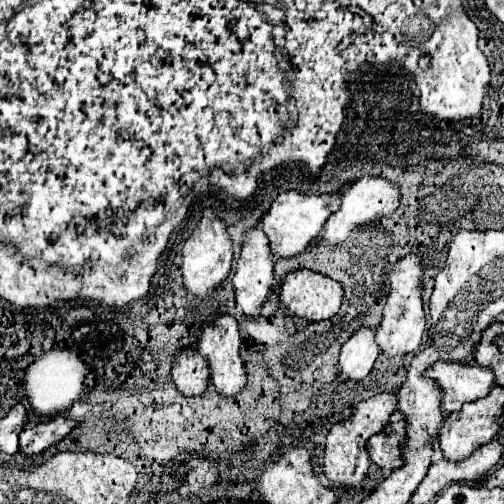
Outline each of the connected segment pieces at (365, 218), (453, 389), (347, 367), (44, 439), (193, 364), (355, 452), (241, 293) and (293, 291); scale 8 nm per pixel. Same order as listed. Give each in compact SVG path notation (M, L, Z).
M361 178L359 182L351 184L345 192L343 192L343 204L341 208L331 214L331 218L325 222L325 228L321 232L321 238L329 244L329 246L337 246L339 242L345 242L347 236L361 224L361 222L369 222L373 216L379 214L391 214L395 208L399 206L399 188L393 186L389 180L383 178Z
M435 362L435 366L425 374L437 380L443 388L445 396L441 400L441 410L445 414L457 412L465 402L485 398L485 394L495 386L493 370L479 364L465 366L455 362Z
M361 328L343 344L339 356L339 372L351 380L363 380L371 372L377 356L379 346L375 344L375 332Z
M55 416L55 418L49 418L47 422L39 422L33 428L25 428L19 434L19 452L23 456L41 454L51 444L55 444L57 440L67 436L73 426L75 426L73 420L69 420L65 416Z
M193 348L179 354L179 358L173 362L171 374L177 390L183 396L201 396L209 386L209 364Z
M379 394L355 406L353 416L347 422L335 424L327 436L327 450L323 470L329 482L337 486L359 486L369 470L369 454L365 450L367 440L381 432L389 422L389 416L397 410L397 396L395 394Z
M255 226L243 234L243 252L233 276L233 288L235 288L237 306L241 308L241 312L249 318L259 318L265 300L273 292L273 254L269 250L269 242L261 226Z
M295 270L283 278L281 308L291 316L301 316L311 322L331 318L343 302L343 286L319 272Z

